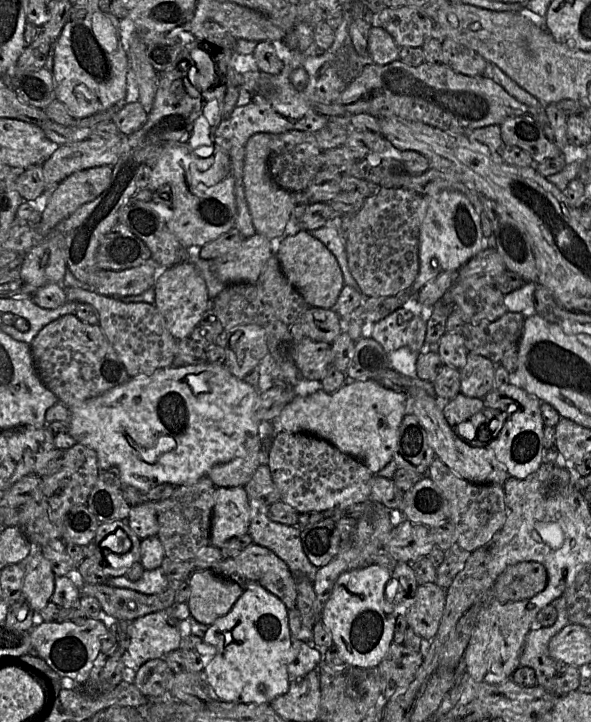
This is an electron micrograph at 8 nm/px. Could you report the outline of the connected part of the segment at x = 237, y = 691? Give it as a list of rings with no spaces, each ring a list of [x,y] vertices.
[[[252,585],[244,589],[230,611],[208,626],[203,637],[204,677],[213,697],[223,702],[269,704],[285,694],[290,686],[288,665],[291,662],[292,636],[285,604],[265,588]]]

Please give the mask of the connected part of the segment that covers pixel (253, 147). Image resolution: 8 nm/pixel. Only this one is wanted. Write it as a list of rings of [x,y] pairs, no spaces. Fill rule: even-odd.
[[[258,133],[248,140],[244,152],[243,185],[256,233],[277,242],[284,236],[286,225],[293,214],[294,197],[291,192],[278,187],[270,176],[268,160],[272,137],[268,133]]]

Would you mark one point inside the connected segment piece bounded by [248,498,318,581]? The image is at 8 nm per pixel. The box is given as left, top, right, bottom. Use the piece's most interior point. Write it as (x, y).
(283, 540)

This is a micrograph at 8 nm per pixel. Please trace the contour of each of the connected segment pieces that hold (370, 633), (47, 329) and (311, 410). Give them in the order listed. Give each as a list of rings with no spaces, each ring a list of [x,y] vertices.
[[[380,565],[348,570],[336,580],[332,593],[322,607],[320,620],[345,664],[363,670],[376,669],[393,642],[398,609],[386,597],[385,588],[392,571]]]
[[[74,314],[61,316],[43,327],[30,347],[40,379],[68,408],[124,384],[130,378],[99,324],[86,324]]]
[[[375,380],[345,382],[337,391],[296,396],[278,416],[284,432],[314,434],[341,452],[361,460],[375,475],[392,459],[399,426],[407,414],[407,395],[385,388]]]

